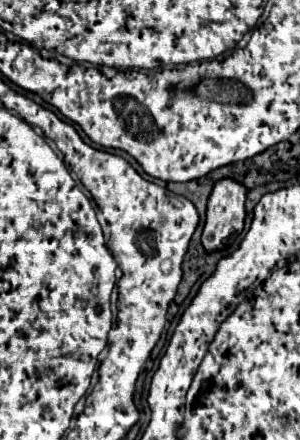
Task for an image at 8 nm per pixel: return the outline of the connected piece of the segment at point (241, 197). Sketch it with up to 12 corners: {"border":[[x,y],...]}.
{"border":[[215,184],[201,234],[205,252],[243,230],[245,188]]}

